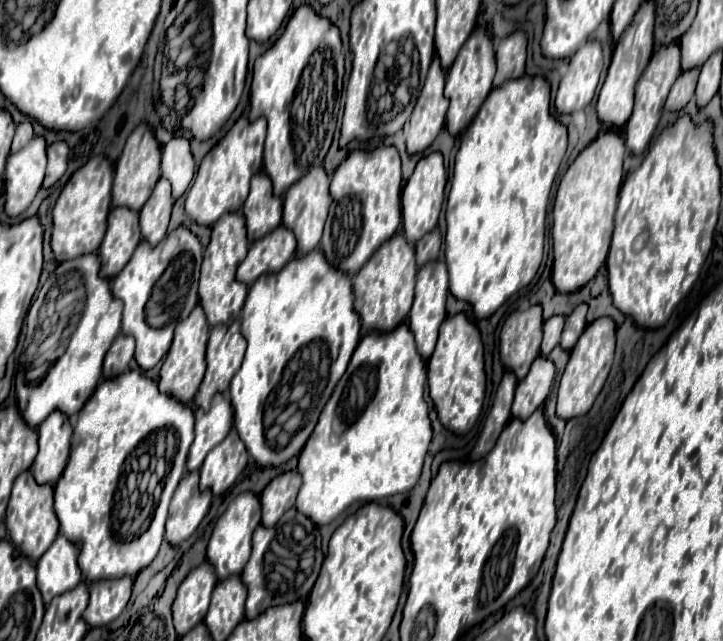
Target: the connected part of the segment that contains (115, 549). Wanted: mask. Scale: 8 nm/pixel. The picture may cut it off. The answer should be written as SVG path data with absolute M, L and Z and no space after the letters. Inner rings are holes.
M129 370L125 372L125 376L115 376L113 380L107 378L101 380L101 384L97 384L97 392L89 396L89 404L85 404L85 408L77 412L77 420L73 426L71 454L65 472L55 484L55 500L57 500L55 512L61 524L61 532L69 540L81 542L79 568L85 580L103 580L119 576L135 578L137 572L157 556L159 546L163 542L165 518L167 518L167 502L163 492L169 496L177 488L185 472L185 460L191 442L193 442L193 410L187 404L181 404L179 400L173 400L173 396L165 396L165 392L157 388L157 382L145 376L141 370ZM109 514L113 530L117 530L117 534L127 536L131 542L119 542L113 536L113 532L109 530Z

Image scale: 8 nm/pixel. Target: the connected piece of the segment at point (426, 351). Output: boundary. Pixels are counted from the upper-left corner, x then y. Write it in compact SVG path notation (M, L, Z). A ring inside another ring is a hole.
M427 262L417 270L417 282L415 282L415 300L413 300L413 308L409 310L409 328L415 336L415 344L417 344L417 352L429 360L429 356L433 354L435 348L435 340L437 340L437 330L441 326L441 322L445 320L447 312L445 312L445 300L447 300L447 292L449 292L449 278L447 278L447 264L445 262Z

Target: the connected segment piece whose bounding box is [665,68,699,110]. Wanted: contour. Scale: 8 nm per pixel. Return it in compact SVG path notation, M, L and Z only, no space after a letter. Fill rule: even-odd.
M691 68L689 72L685 72L685 70L681 72L681 76L675 80L673 88L669 90L669 96L667 96L667 102L665 102L665 106L669 110L683 110L685 108L685 104L689 102L689 98L695 92L697 74L699 74L697 68Z

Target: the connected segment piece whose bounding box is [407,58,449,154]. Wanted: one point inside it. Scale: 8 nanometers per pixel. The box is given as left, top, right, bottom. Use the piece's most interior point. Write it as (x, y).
(428, 116)

